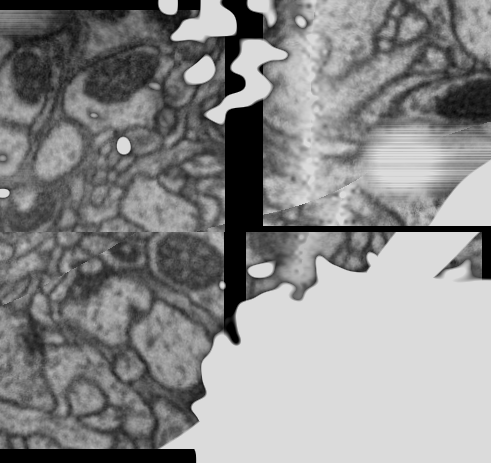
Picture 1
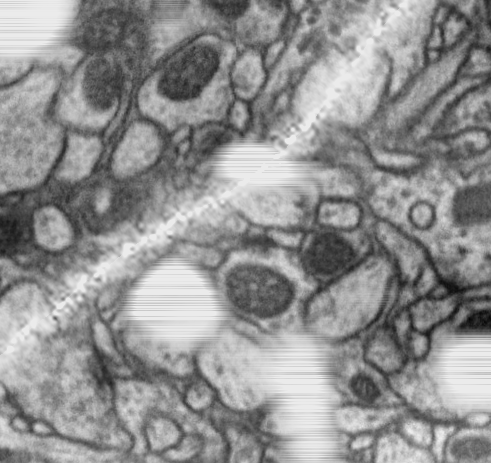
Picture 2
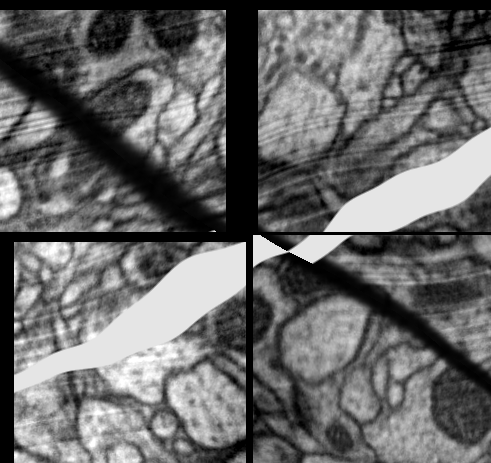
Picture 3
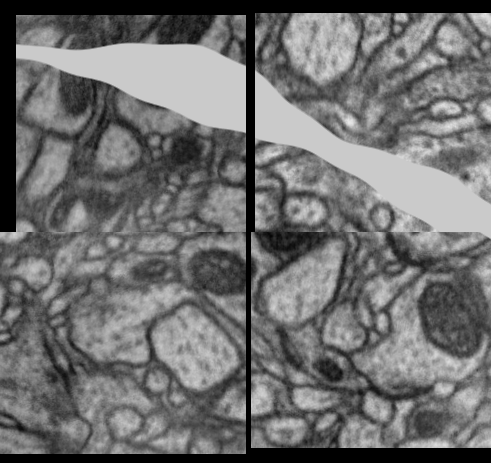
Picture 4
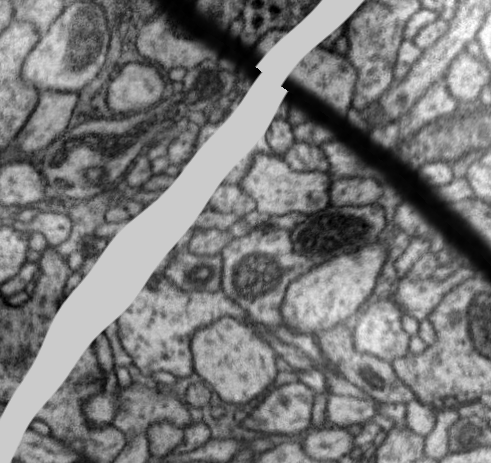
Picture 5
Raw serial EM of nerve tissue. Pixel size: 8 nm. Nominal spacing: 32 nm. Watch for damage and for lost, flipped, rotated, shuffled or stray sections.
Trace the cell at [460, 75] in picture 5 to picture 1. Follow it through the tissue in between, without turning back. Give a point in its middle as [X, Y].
[432, 61]

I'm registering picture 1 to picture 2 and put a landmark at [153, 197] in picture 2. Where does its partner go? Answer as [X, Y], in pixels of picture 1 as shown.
[73, 196]

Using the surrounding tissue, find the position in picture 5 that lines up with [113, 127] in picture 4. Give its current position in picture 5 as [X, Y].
[130, 69]

